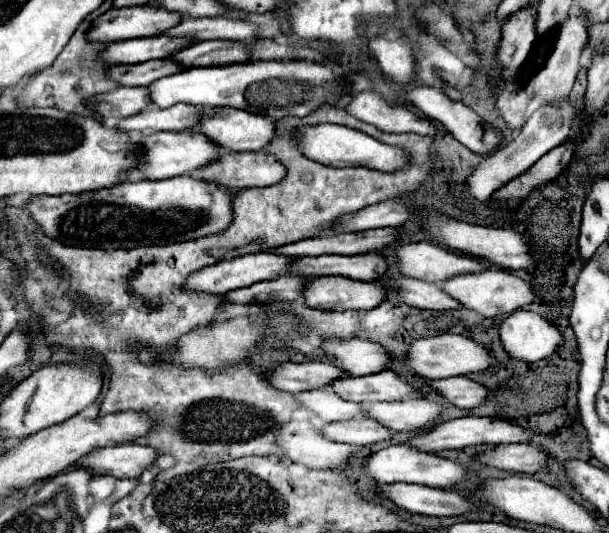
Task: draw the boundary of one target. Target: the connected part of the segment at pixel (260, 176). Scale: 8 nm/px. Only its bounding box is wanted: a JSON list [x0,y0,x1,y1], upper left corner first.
[193,150,287,190]

